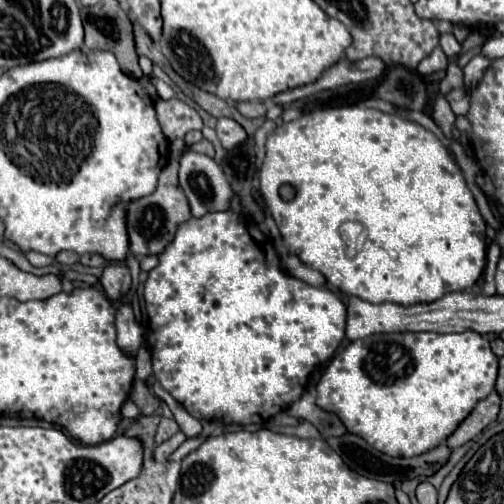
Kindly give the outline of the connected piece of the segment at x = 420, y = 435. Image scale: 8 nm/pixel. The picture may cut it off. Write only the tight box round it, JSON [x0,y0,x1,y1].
[316,331,498,457]

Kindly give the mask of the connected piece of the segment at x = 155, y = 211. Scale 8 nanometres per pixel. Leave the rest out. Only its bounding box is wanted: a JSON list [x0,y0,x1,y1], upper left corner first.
[128,159,190,257]

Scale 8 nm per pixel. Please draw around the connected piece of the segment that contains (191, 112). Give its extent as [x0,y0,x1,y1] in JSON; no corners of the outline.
[156,99,202,141]

